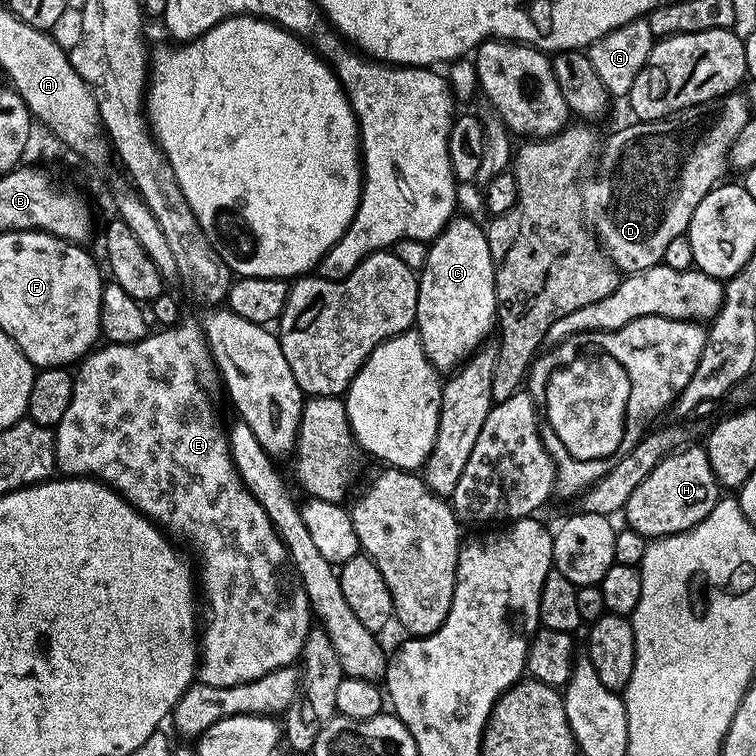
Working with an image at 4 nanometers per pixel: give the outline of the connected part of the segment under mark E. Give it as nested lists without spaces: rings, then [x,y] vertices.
[[[192,320],[165,327],[163,330],[153,331],[145,340],[137,344],[109,344],[97,347],[79,361],[78,369],[74,376],[74,398],[70,398],[70,406],[62,422],[55,426],[56,434],[56,466],[64,476],[86,476],[95,478],[108,484],[123,496],[133,508],[147,516],[153,524],[159,526],[169,537],[177,541],[189,540],[196,547],[200,555],[200,568],[198,564],[198,588],[202,593],[202,635],[198,640],[198,680],[201,684],[210,686],[234,686],[242,682],[254,682],[254,678],[262,678],[262,674],[270,674],[270,670],[278,670],[295,665],[300,658],[300,651],[304,648],[304,640],[314,624],[312,607],[308,604],[306,590],[300,583],[289,559],[288,547],[281,542],[266,510],[250,494],[250,490],[242,482],[238,470],[232,461],[232,447],[228,444],[228,433],[225,425],[220,425],[204,388],[200,385],[200,372],[210,368],[208,343],[204,337],[203,327]]]

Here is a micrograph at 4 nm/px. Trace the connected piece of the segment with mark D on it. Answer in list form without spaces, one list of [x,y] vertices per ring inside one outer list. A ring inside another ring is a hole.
[[[740,90],[729,92],[727,96],[684,108],[662,120],[631,122],[610,133],[605,144],[603,141],[595,165],[596,177],[585,189],[584,216],[599,247],[607,252],[621,273],[641,272],[661,263],[667,244],[687,233],[698,202],[725,179],[724,168],[729,167],[731,147],[750,117],[748,100],[742,93]]]

